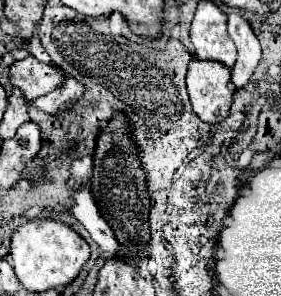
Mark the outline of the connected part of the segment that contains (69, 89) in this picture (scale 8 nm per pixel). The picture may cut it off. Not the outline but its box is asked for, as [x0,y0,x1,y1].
[32,76,86,116]

